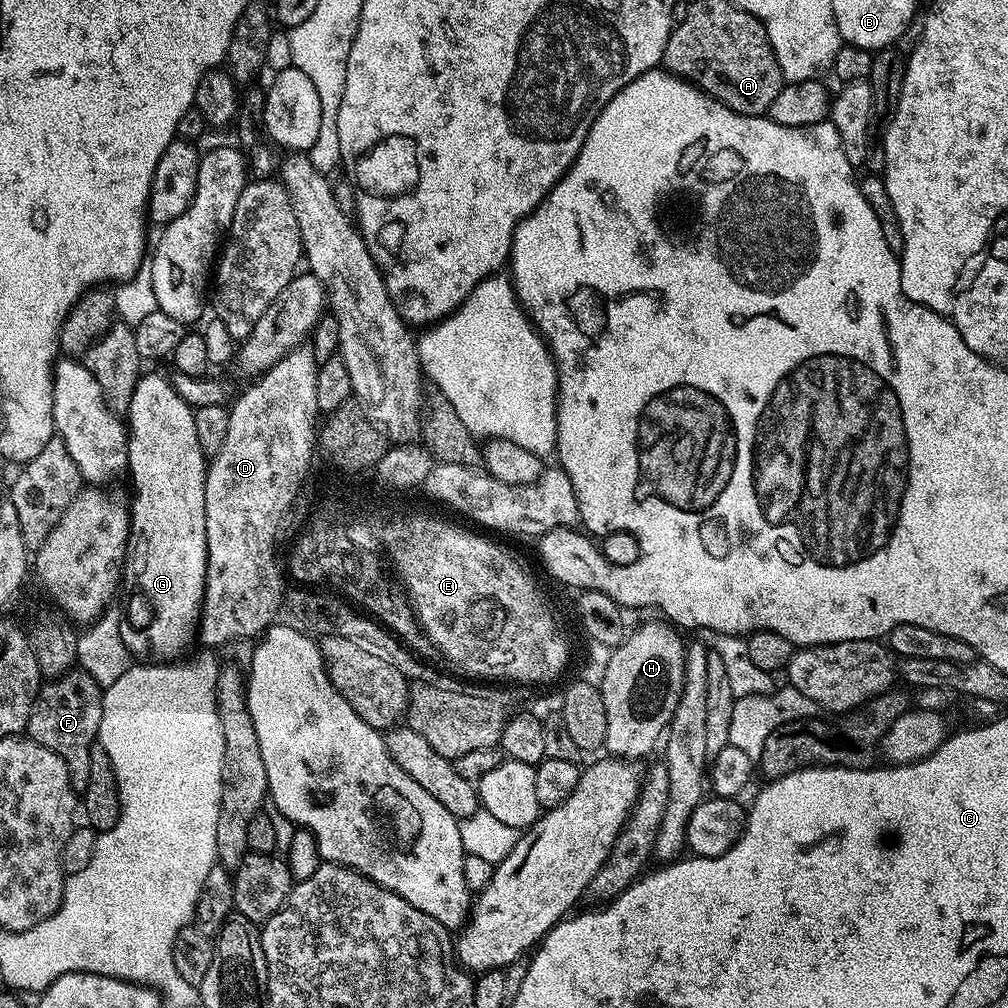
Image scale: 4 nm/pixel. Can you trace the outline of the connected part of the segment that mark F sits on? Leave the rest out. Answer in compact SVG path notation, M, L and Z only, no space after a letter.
M79 666L70 669L66 674L49 679L41 683L40 693L34 702L34 710L30 714L30 722L26 729L27 735L40 744L47 744L57 752L66 762L68 772L72 775L72 783L77 789L84 789L90 778L90 750L92 745L97 743L100 735L100 723L102 722L102 702L104 701L103 691L87 672Z

